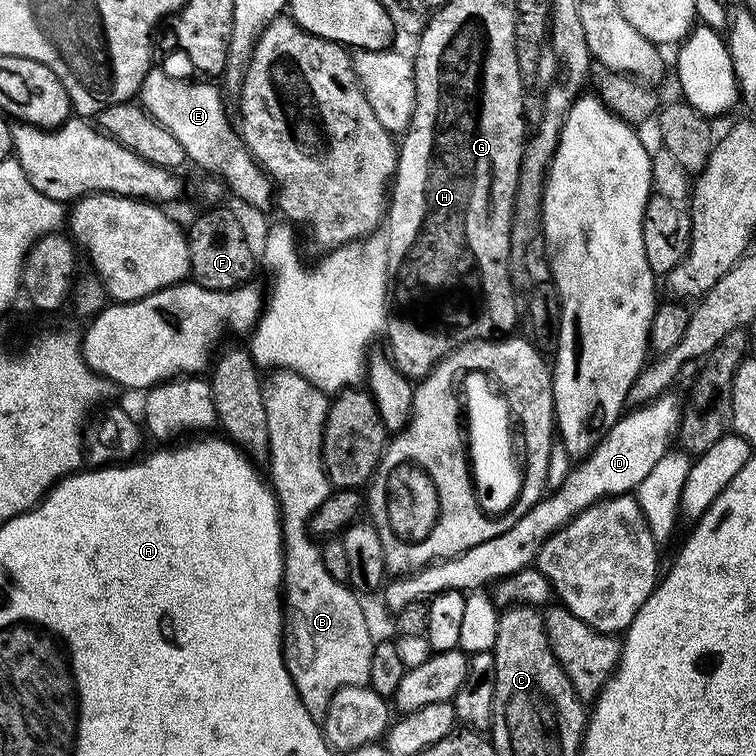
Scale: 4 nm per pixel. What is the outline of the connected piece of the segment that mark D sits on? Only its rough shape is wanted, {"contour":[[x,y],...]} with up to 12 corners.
{"contour":[[679,398],[625,411],[561,488],[460,556],[389,579],[389,613],[529,567],[582,510],[639,488]]}

